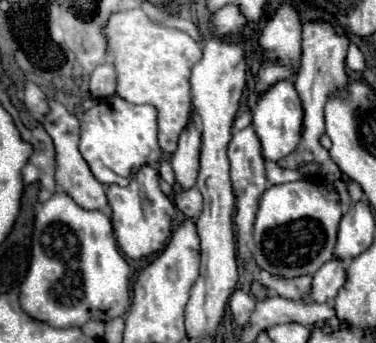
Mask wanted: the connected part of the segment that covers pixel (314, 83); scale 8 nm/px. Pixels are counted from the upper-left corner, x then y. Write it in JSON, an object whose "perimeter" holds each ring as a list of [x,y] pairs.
{"perimeter":[[[308,22],[304,26],[304,34],[302,34],[302,66],[300,66],[298,80],[296,80],[296,90],[300,94],[302,108],[304,108],[302,138],[300,138],[300,144],[296,146],[294,152],[290,152],[288,156],[278,160],[280,168],[298,170],[304,164],[316,162],[320,166],[318,174],[322,178],[336,180],[336,178],[342,176],[340,168],[330,158],[330,152],[320,144],[320,138],[322,138],[322,134],[326,134],[326,130],[324,130],[324,106],[332,98],[332,92],[340,92],[340,88],[344,88],[344,84],[348,82],[346,66],[344,66],[346,50],[348,50],[348,36],[338,34],[330,24],[326,24],[326,22]]]}

